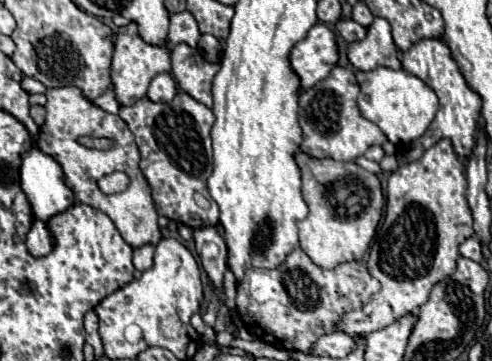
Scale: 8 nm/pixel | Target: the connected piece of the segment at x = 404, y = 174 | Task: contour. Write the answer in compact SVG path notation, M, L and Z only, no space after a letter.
M441 139L419 161L405 163L391 173L385 221L371 243L367 259L367 269L381 283L381 291L369 299L363 311L347 313L339 323L341 331L369 335L427 303L431 287L455 271L459 245L475 235L465 191L465 169L449 139Z

